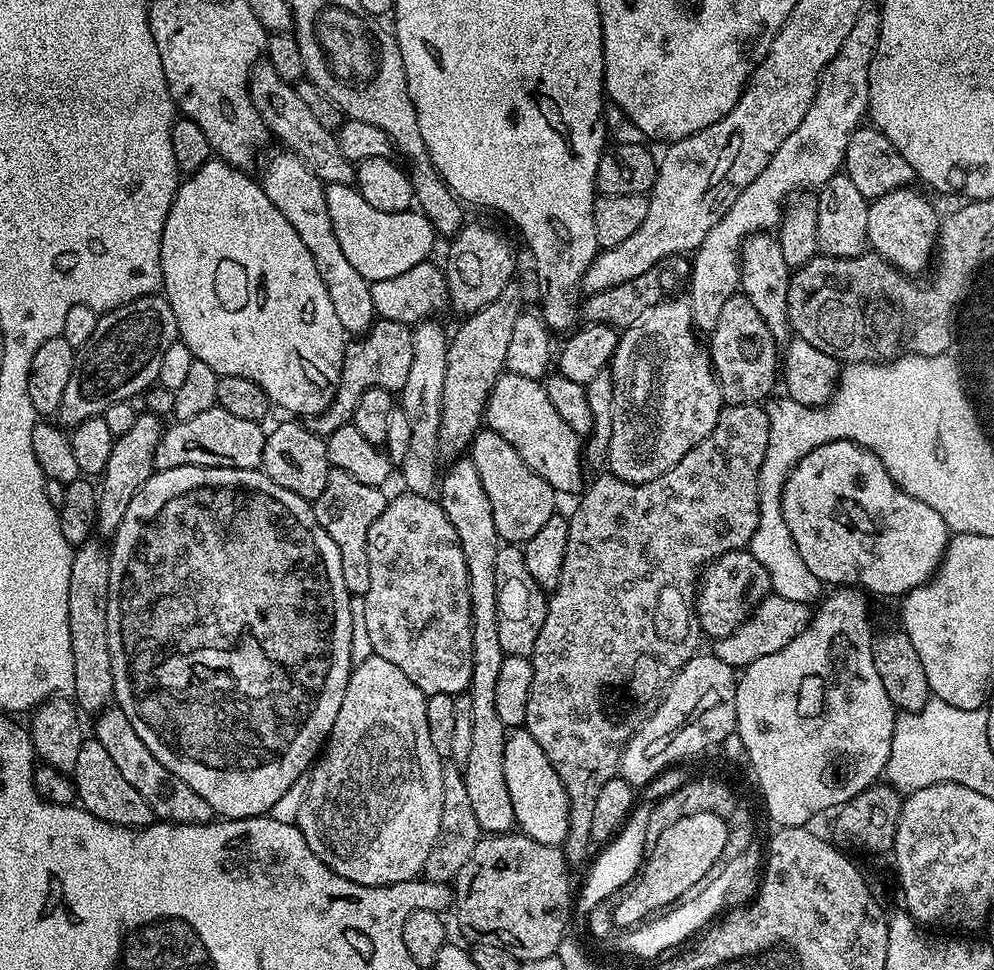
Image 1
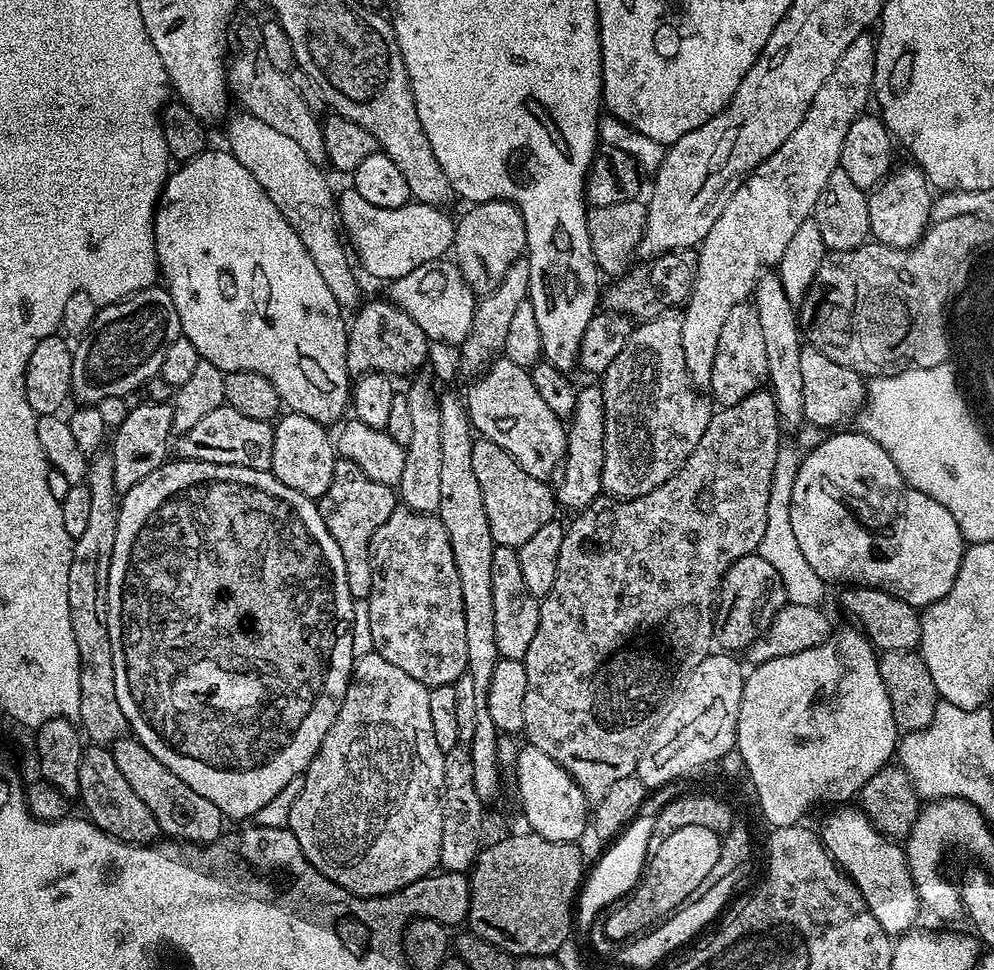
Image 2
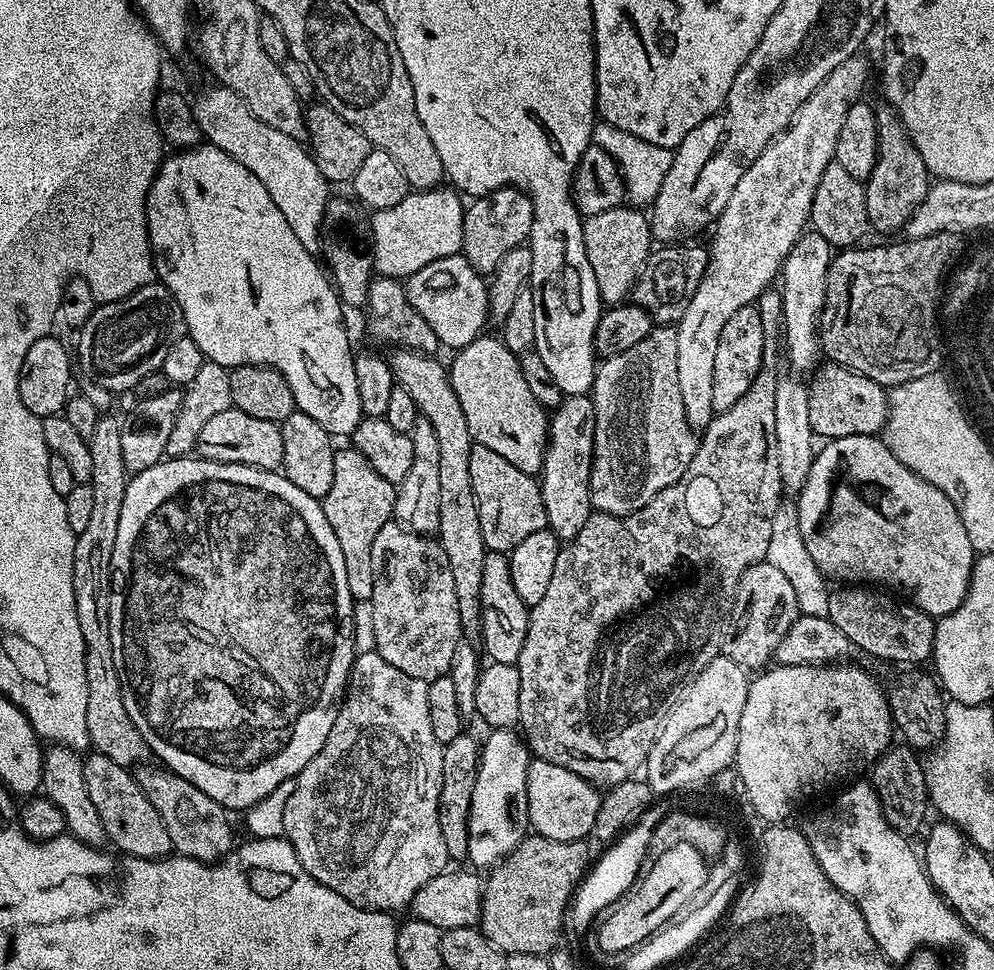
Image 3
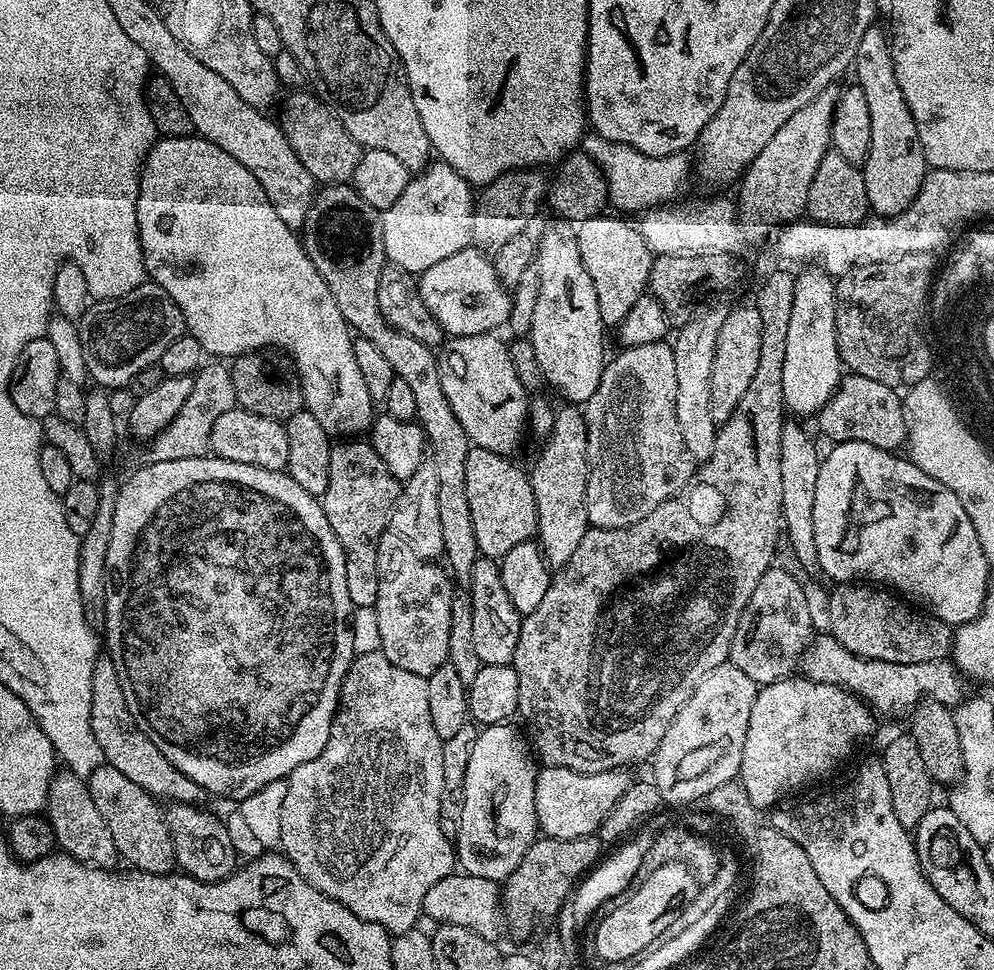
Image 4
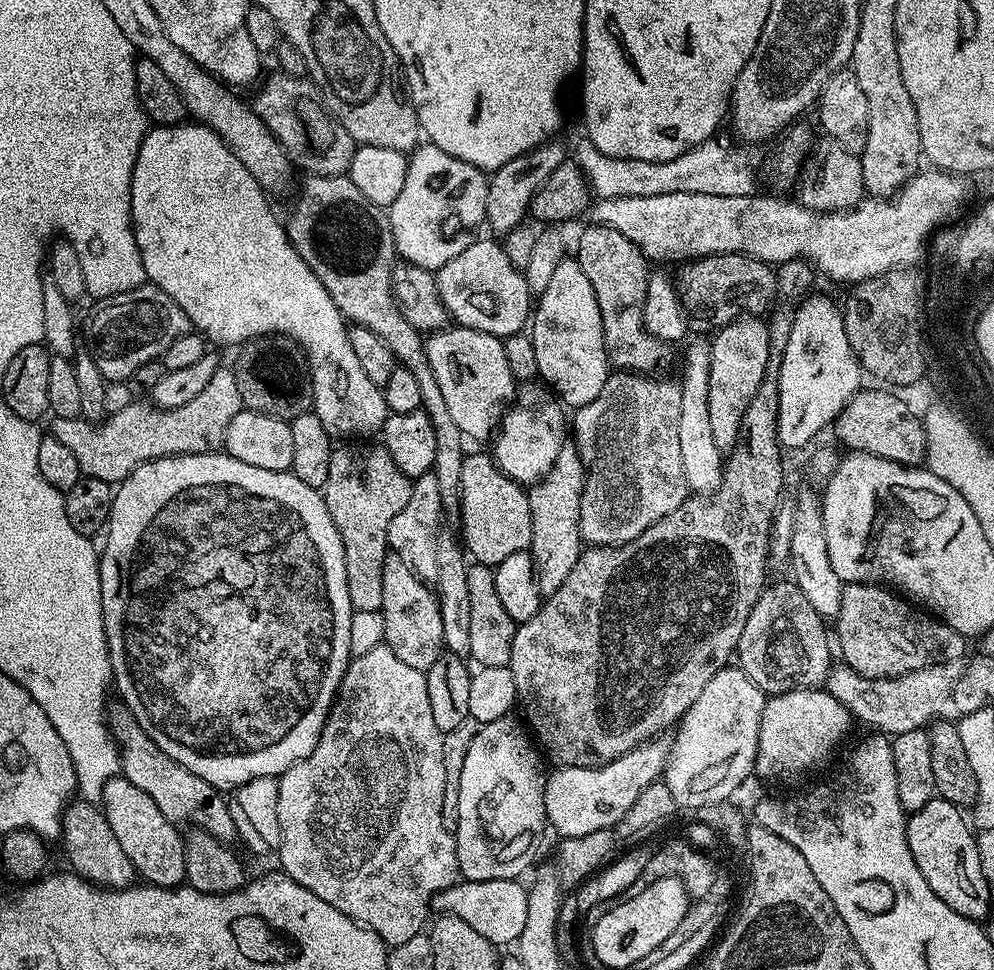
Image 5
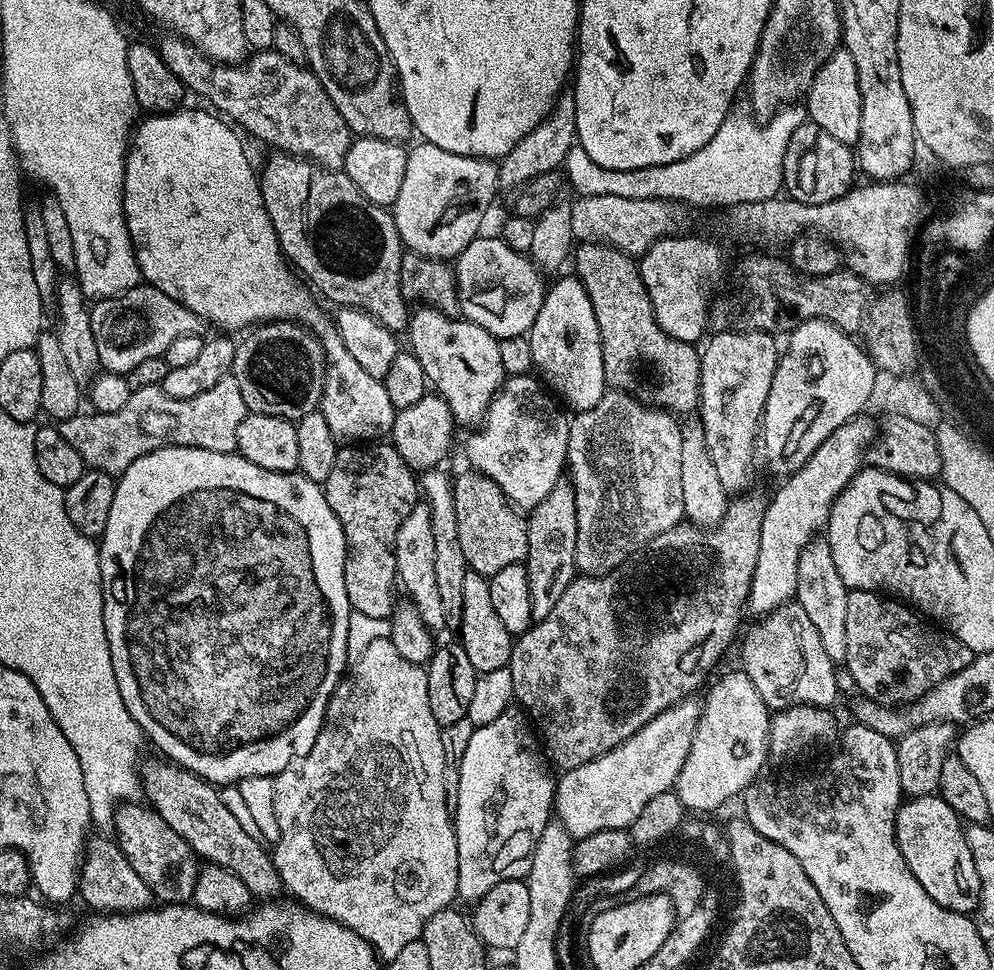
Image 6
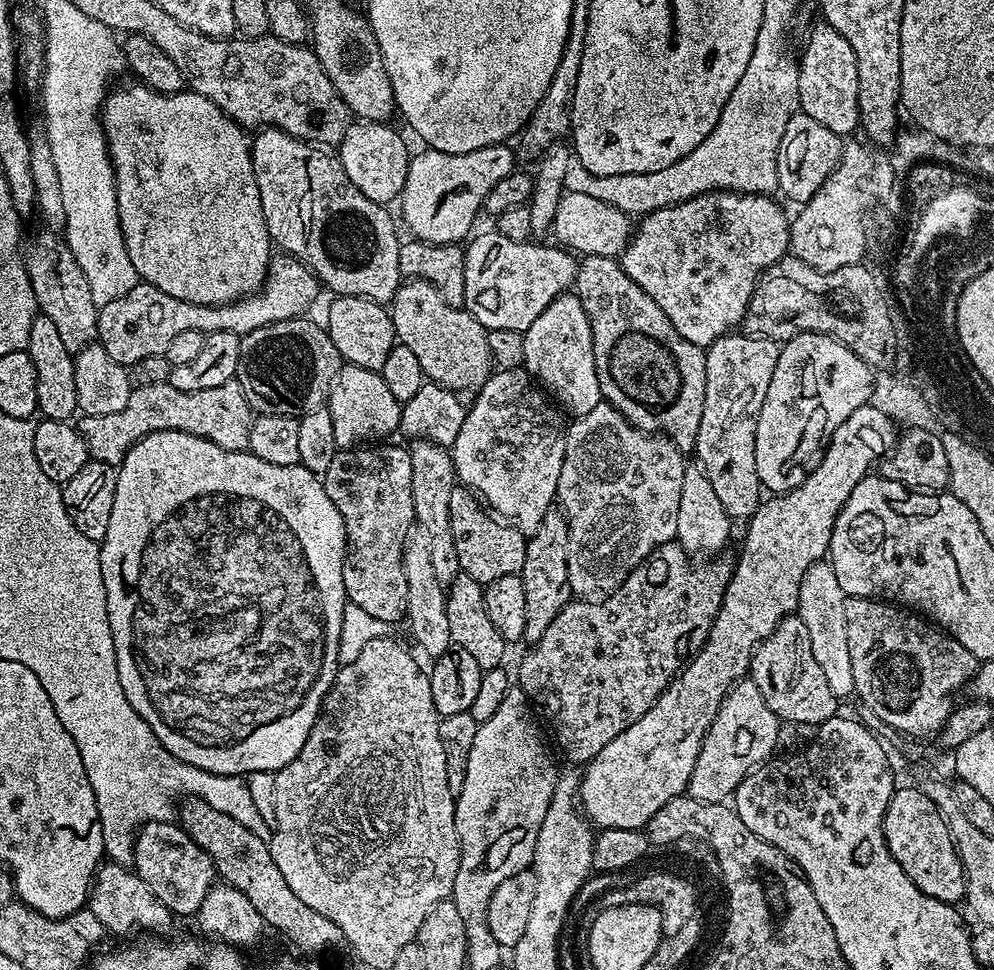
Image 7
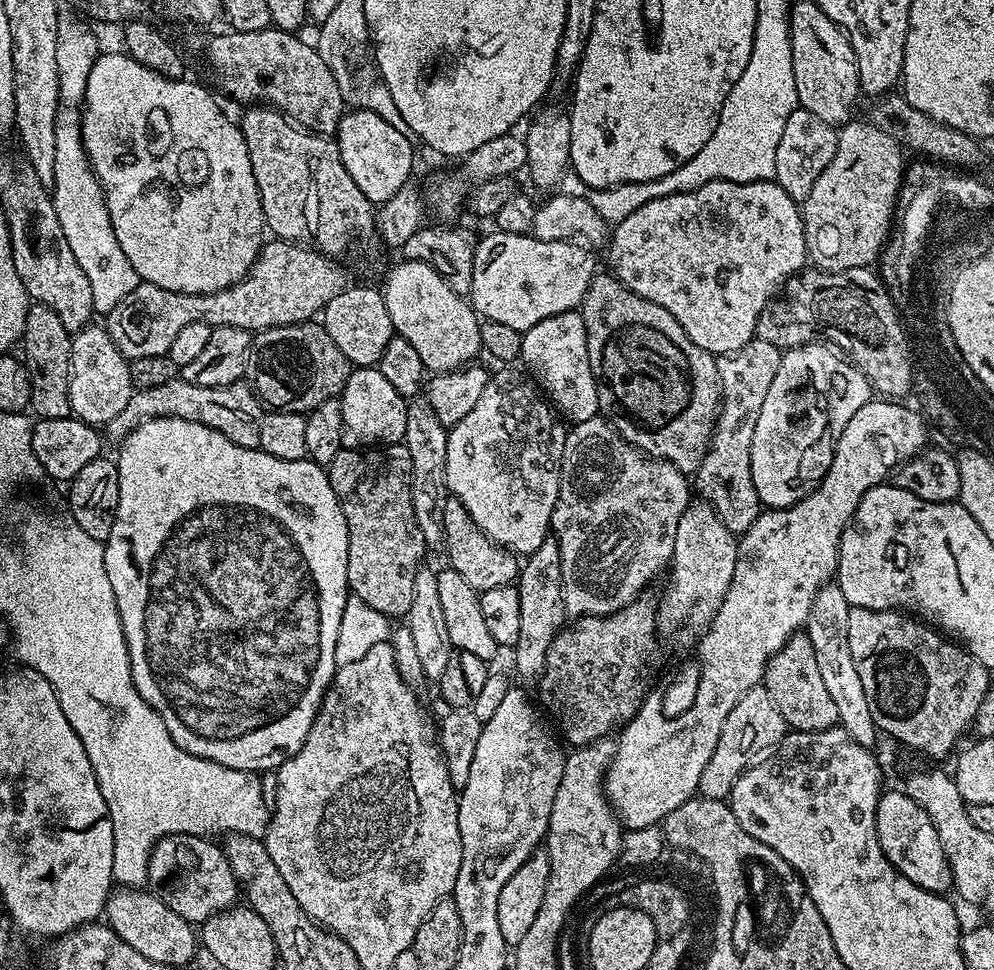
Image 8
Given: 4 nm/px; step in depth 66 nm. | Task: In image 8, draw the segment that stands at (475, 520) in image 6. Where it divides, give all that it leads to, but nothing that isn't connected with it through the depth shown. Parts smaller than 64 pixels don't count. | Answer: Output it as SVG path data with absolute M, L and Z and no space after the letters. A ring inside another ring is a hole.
M454 498L446 502L445 514L443 515L445 527L443 554L448 555L447 567L453 568L462 579L474 586L477 594L486 590L495 590L498 586L516 584L520 574L520 564L513 553L505 548L499 548L483 530L470 518L466 506Z

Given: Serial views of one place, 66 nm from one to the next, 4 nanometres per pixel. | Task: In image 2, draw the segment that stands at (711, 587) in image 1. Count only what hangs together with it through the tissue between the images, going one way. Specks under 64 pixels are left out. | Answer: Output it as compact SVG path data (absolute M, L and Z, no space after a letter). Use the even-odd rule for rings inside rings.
M758 554L738 558L738 562L734 562L730 570L726 570L724 580L720 583L720 595L714 617L715 639L719 647L721 644L724 647L721 649L732 654L743 653L756 641L756 637L761 635L769 614L781 612L787 603L788 595L782 586L782 578L776 576L774 566L770 566L766 558Z

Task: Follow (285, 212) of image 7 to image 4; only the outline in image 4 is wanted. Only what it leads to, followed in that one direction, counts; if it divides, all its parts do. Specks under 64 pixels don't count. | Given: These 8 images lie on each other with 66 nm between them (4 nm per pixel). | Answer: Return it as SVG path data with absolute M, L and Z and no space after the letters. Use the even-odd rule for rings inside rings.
M351 183L329 184L321 187L312 199L310 214L306 214L306 222L302 229L302 243L310 262L314 262L314 270L322 274L322 282L326 282L330 294L334 294L334 302L338 302L338 310L342 310L342 318L347 322L349 329L359 339L374 342L374 346L378 346L378 350L382 350L383 356L389 360L394 374L412 387L416 404L416 420L424 432L424 437L428 439L430 458L438 473L438 514L442 521L443 559L448 560L447 567L455 583L468 586L471 582L471 571L476 568L476 561L481 559L478 541L474 538L474 521L470 519L470 502L466 502L466 454L470 441L466 430L462 430L462 422L458 422L454 410L450 410L450 402L446 402L437 353L433 349L422 346L418 338L410 338L410 334L402 334L402 330L394 330L394 326L386 322L378 306L378 282L382 279L382 270L388 258L382 238L382 213L374 206L370 206L370 202L365 202L362 194L358 194Z

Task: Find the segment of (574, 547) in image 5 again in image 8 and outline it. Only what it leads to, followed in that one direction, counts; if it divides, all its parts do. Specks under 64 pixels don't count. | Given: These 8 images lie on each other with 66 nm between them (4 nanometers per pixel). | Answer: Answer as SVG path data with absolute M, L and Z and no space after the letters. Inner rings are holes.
M549 535L520 564L518 583L518 599L520 600L520 632L515 648L511 649L510 656L516 663L516 672L524 680L535 681L544 673L546 654L550 650L550 642L565 627L566 613L562 598L562 554L558 550L555 536Z

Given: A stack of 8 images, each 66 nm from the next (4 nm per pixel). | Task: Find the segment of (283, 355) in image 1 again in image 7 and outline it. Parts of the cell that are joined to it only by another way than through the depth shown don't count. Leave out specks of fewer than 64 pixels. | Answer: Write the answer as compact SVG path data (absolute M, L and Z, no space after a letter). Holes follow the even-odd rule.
M131 82L125 88L113 87L104 98L102 123L104 135L108 138L108 153L112 155L112 169L116 175L116 201L118 202L118 218L124 235L124 245L130 254L130 262L134 262L134 270L141 281L153 284L166 294L174 294L174 298L182 298L195 304L231 304L244 296L260 291L264 279L268 277L268 266L274 255L274 245L268 239L266 218L262 214L262 198L258 190L258 182L254 182L254 166L252 165L252 150L245 129L236 121L231 120L225 112L218 110L214 102L202 98L202 94L185 90L171 92L170 95L161 92L151 92L146 85ZM345 363L341 367L332 383L326 406L330 410L330 418L334 418L334 442L340 450L387 441L391 437L388 435L400 427L401 401L390 394L379 372L371 372L353 364Z

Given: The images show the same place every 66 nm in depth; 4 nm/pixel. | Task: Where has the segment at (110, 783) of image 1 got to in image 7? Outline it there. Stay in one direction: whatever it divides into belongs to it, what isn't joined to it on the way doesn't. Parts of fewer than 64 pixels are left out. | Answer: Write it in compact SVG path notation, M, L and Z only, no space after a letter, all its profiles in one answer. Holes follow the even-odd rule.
M155 820L143 825L136 833L134 846L134 871L136 875L154 890L158 902L168 907L168 911L177 917L195 917L196 911L202 906L202 898L217 883L216 867L212 856L194 842L179 823L166 820Z

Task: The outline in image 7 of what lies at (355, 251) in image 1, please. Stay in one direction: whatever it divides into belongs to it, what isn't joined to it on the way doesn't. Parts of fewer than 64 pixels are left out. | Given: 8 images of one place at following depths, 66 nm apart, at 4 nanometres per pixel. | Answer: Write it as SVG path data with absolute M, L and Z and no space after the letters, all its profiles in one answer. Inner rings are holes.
M507 143L487 144L478 150L470 150L466 154L450 155L449 152L423 150L411 157L408 162L408 173L404 183L404 191L400 193L398 207L404 215L404 224L409 228L411 235L427 244L460 244L469 239L473 231L472 223L476 220L476 211L479 213L484 206L484 199L498 186L502 178L506 178L517 167L518 160L508 149Z

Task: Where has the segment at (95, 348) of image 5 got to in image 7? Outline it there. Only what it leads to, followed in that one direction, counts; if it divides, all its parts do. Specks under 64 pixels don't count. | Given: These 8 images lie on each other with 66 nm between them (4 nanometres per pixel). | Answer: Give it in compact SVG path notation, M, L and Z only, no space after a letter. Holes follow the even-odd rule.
M276 254L269 263L263 288L251 296L233 300L231 304L186 302L182 298L174 298L174 294L158 290L153 284L141 283L130 290L130 294L122 294L122 298L114 298L114 302L100 308L96 335L98 343L110 358L114 358L114 362L131 366L138 362L138 358L150 358L150 354L163 356L172 339L186 330L205 334L229 332L243 338L262 326L303 317L319 292L322 292L320 279L301 260L287 254Z

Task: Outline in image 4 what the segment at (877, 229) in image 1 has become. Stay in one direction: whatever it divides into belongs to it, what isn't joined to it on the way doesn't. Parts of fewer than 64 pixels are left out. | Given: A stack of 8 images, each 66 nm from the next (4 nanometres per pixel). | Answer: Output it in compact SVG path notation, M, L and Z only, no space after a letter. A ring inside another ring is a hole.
M873 26L862 34L854 61L855 72L855 83L866 94L866 106L870 110L870 150L862 165L868 206L877 217L897 216L914 202L930 164L924 159L924 143L918 138L918 126L914 114L910 114L908 98L902 94L900 80L894 78L892 46L885 29L883 32L879 26Z

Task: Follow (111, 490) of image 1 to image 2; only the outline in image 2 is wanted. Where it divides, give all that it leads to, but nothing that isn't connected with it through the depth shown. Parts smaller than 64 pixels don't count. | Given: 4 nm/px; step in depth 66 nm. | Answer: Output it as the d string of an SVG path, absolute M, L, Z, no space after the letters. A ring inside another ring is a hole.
M133 403L129 407L126 418L110 436L110 451L114 458L114 486L120 494L138 486L142 478L150 478L150 474L154 474L154 470L161 468L170 456L170 441L174 436L171 403L139 403L136 405Z

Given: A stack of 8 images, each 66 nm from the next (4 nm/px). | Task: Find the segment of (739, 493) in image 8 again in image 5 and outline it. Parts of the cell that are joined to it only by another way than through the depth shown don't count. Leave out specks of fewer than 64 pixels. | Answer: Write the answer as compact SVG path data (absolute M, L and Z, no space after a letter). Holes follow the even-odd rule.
M745 316L730 322L726 327L719 329L711 337L710 343L710 423L714 442L721 450L731 450L736 447L742 436L743 418L754 394L760 389L760 384L766 374L766 362L770 358L770 334L767 323L755 316Z

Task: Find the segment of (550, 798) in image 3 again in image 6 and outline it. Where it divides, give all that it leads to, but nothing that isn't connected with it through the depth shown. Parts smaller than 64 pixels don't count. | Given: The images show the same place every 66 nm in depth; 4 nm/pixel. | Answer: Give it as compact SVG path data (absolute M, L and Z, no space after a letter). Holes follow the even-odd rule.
M685 698L662 710L638 734L626 738L614 750L577 768L569 768L556 780L555 819L573 836L589 836L598 830L631 829L634 818L650 798L675 787L682 763L694 740L700 721L701 701Z

